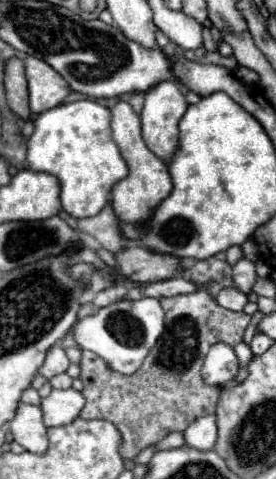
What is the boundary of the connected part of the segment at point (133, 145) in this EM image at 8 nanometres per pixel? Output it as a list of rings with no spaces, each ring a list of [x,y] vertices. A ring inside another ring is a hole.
[[[117,102],[111,108],[111,128],[113,128],[113,140],[117,142],[121,156],[125,158],[127,166],[129,166],[129,176],[119,180],[113,186],[111,192],[111,206],[113,212],[117,216],[119,222],[147,222],[147,218],[151,218],[151,210],[155,210],[155,206],[159,206],[159,202],[163,202],[163,198],[167,198],[167,194],[171,194],[173,186],[171,186],[171,176],[167,174],[167,164],[163,160],[159,160],[143,142],[141,138],[141,122],[139,116],[133,112],[133,108],[127,102]]]

